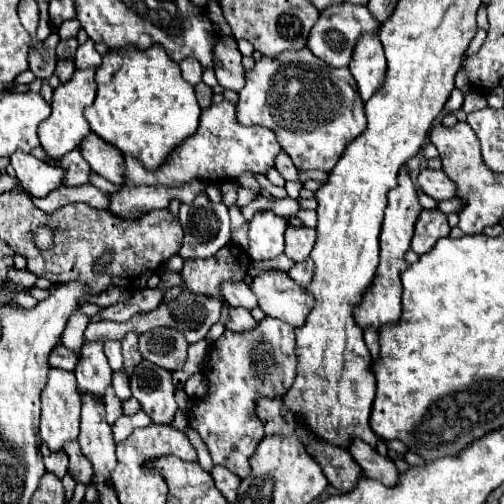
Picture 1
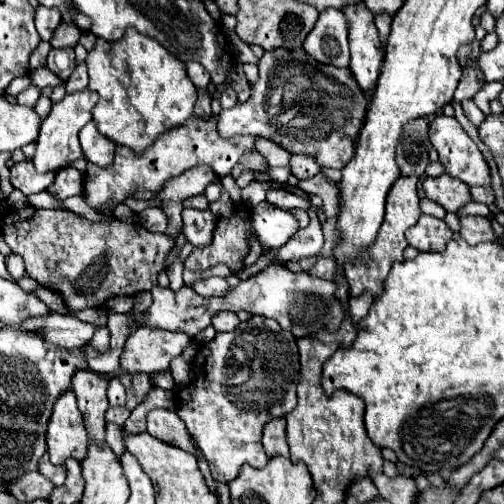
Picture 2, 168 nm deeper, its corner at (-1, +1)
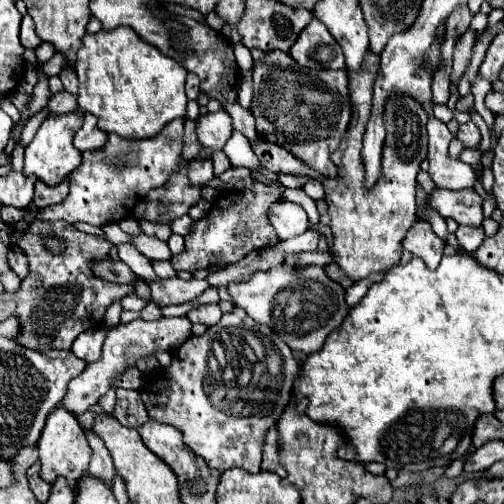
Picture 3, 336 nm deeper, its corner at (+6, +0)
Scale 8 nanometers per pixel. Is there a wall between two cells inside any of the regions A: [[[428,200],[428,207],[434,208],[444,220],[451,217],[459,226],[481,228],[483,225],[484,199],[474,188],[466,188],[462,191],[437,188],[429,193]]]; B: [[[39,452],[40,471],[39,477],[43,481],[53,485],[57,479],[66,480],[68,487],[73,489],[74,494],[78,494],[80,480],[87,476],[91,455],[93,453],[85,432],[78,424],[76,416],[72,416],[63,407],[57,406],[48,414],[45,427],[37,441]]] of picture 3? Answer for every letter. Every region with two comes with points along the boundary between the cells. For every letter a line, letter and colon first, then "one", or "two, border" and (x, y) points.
A: one
B: one

